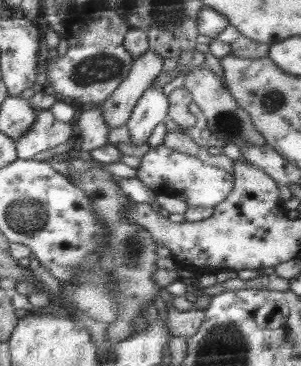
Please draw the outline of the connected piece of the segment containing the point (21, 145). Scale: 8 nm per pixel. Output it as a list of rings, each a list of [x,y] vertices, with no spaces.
[[[49,109],[38,112],[38,120],[34,128],[18,140],[19,159],[32,160],[37,154],[57,148],[61,144],[77,140],[72,121],[61,122]]]

